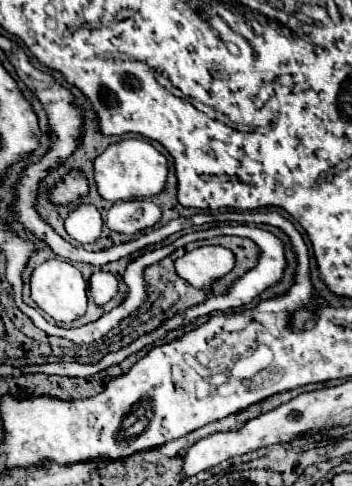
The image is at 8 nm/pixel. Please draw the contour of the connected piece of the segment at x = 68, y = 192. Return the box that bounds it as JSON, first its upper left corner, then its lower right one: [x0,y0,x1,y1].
[52,172,88,206]

